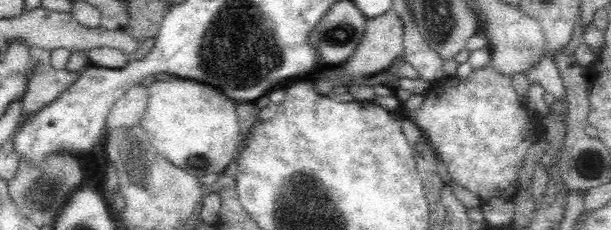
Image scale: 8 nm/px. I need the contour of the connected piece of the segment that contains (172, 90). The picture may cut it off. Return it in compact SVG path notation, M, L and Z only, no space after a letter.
M175 77L171 81L157 80L148 89L150 97L140 124L157 151L171 164L197 177L223 173L236 158L238 146L244 139L238 126L236 101L213 86Z

